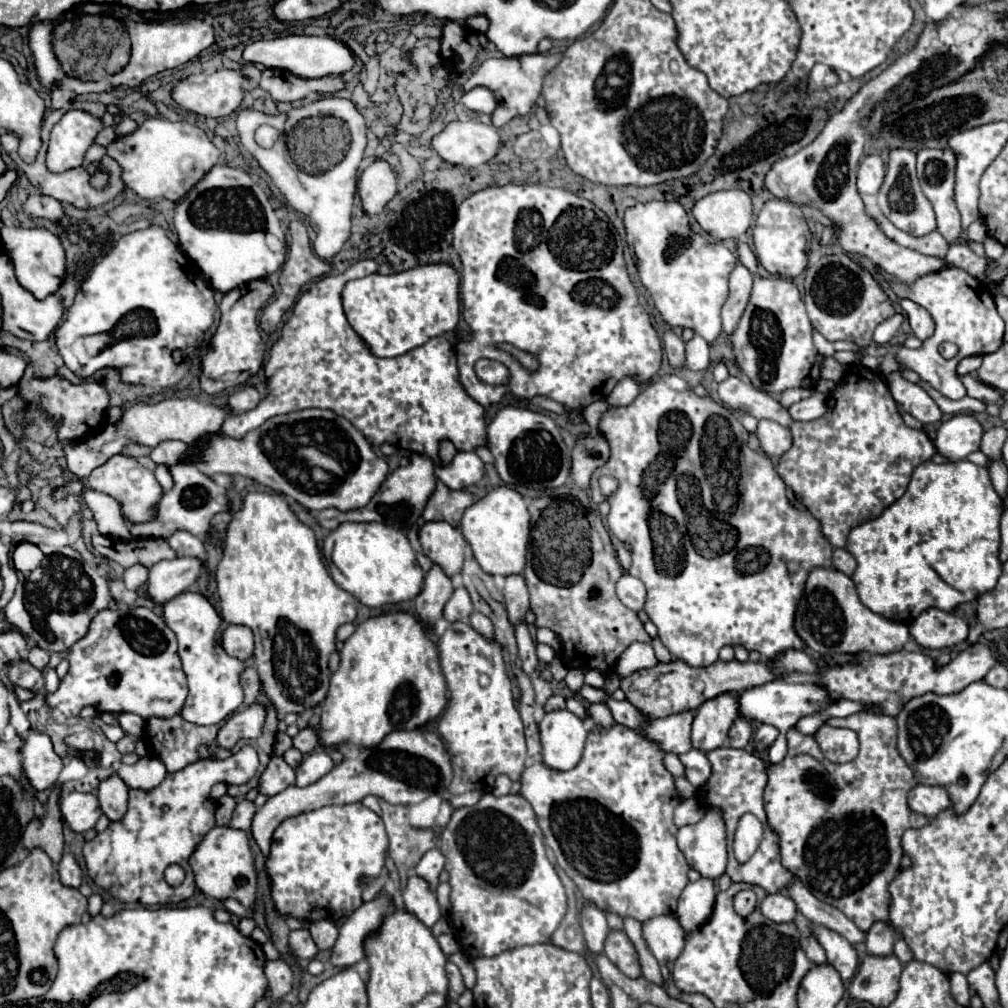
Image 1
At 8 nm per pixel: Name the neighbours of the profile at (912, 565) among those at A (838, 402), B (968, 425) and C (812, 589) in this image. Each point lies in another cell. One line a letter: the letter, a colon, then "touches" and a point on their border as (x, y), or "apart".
A: touches (888, 505)
B: touches (957, 460)
C: touches (871, 609)

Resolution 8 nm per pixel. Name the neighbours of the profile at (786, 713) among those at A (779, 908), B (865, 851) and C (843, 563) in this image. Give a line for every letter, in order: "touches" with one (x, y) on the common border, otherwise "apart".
A: apart
B: touches (787, 746)
C: apart

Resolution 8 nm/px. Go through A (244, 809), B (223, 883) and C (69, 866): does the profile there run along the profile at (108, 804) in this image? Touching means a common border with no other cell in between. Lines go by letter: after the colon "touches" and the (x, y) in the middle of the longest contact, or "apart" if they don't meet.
A: apart
B: apart
C: apart

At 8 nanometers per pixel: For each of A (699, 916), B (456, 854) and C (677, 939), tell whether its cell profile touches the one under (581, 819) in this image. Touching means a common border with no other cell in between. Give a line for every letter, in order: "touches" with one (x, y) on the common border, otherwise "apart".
A: touches (678, 899)
B: touches (535, 817)
C: touches (658, 915)

